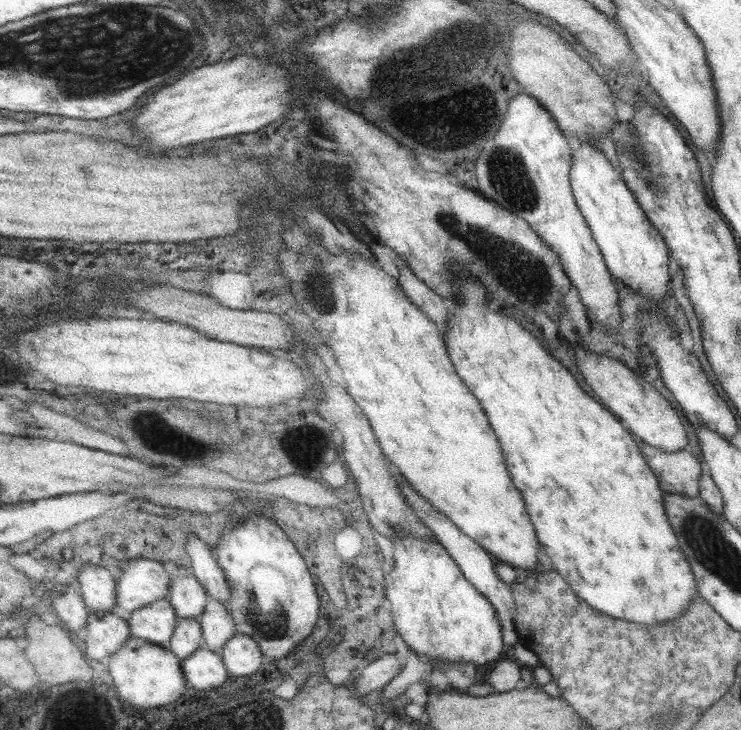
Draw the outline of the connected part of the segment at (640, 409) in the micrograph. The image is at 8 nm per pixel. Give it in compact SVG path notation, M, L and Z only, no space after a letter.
M588 349L578 353L576 358L577 367L602 400L602 404L619 417L636 438L662 452L678 452L682 448L688 448L688 434L678 412L652 384L638 376L636 371L605 354L594 355Z

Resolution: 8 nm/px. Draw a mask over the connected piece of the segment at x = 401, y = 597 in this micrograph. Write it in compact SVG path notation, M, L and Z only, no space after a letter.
M401 534L393 538L395 563L388 574L388 596L392 601L397 634L407 646L417 654L423 654L428 661L468 662L472 665L488 664L497 659L504 650L502 629L492 603L466 580L456 561L438 542L418 540L411 534Z

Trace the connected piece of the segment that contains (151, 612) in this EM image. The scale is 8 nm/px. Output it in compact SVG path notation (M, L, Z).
M170 598L133 612L129 619L133 636L154 644L169 645L182 618Z

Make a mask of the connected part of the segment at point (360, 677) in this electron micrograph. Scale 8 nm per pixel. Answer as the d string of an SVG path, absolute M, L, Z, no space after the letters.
M384 654L368 663L357 675L354 675L353 687L360 692L360 696L367 697L373 690L385 689L393 680L399 669L395 654Z

